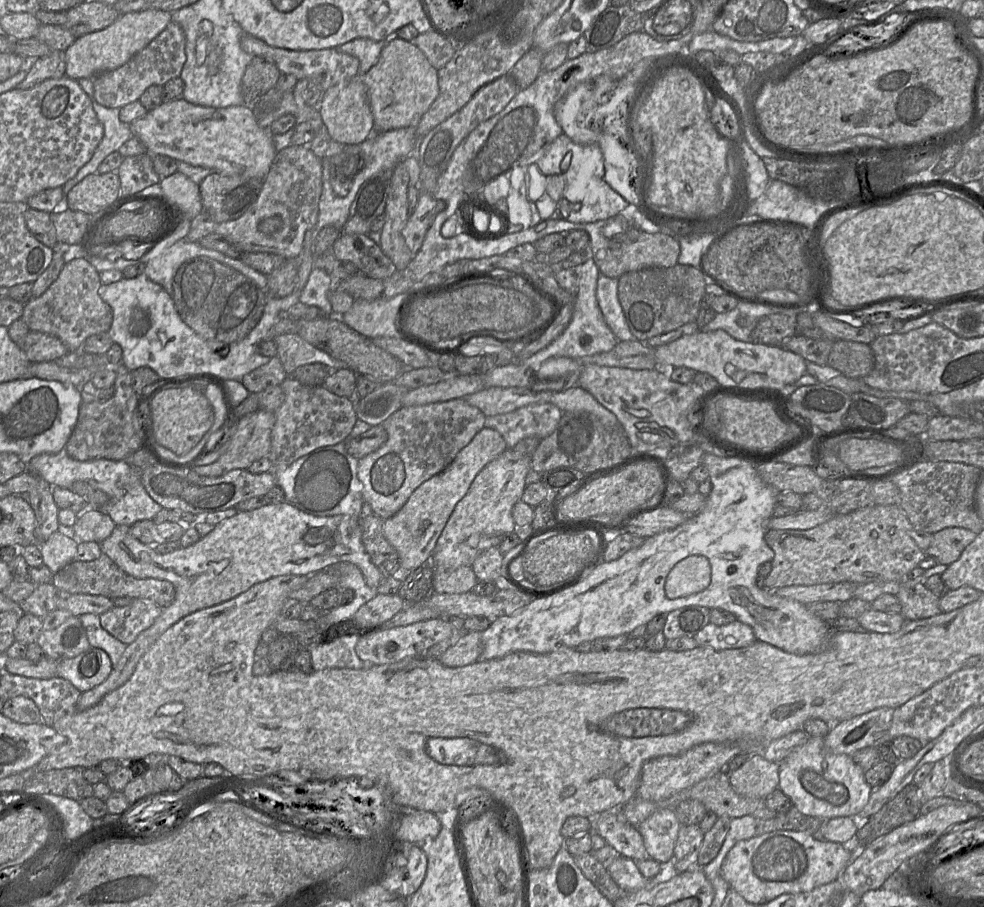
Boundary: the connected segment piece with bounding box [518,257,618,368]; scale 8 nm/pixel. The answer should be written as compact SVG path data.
M591 257L578 267L578 284L573 296L573 315L570 323L562 334L547 347L518 363L522 363L524 367L539 368L543 362L551 357L581 358L608 352L614 348L618 340L605 323L597 302L596 287L599 275L599 268Z

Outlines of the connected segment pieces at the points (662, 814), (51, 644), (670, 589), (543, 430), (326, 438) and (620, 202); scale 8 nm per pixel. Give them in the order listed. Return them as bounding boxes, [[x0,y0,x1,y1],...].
[[637,808,680,864],[36,616,91,660],[665,555,711,599],[484,403,562,449],[268,376,358,468],[518,134,629,227]]

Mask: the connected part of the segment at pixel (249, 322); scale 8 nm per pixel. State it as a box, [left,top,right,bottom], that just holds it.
[167,256,267,356]

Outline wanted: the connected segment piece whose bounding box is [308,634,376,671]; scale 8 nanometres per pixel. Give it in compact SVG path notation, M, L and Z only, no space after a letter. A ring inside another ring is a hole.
M344 635L331 643L311 644L308 647L314 671L330 668L363 669L376 664L366 664L356 651L359 636Z

